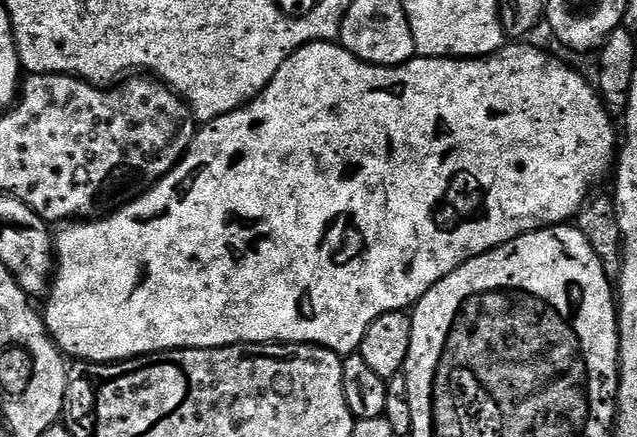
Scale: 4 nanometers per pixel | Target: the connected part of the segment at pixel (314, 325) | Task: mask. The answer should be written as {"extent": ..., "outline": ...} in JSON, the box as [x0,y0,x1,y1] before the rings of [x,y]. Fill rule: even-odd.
{"extent":[41,41,621,363],"outline":[[[332,41],[332,42],[329,42],[329,43],[310,43],[310,44],[309,44],[309,45],[305,45],[305,46],[304,46],[304,47],[302,47],[302,48],[301,48],[301,49],[297,49],[297,53],[293,53],[293,57],[289,57],[289,58],[288,58],[288,59],[287,59],[287,60],[286,60],[286,61],[285,61],[285,65],[281,65],[281,69],[277,69],[277,73],[276,73],[276,74],[275,74],[275,76],[274,76],[274,77],[273,77],[273,81],[269,81],[269,85],[268,85],[268,86],[267,86],[267,88],[266,88],[266,89],[265,89],[265,90],[263,90],[263,91],[262,91],[262,92],[261,92],[261,93],[260,93],[260,94],[259,94],[259,96],[258,96],[258,97],[257,97],[257,98],[256,98],[256,99],[253,99],[253,100],[251,100],[251,102],[250,102],[250,103],[245,103],[245,104],[243,104],[243,106],[242,106],[242,107],[238,107],[238,108],[237,108],[237,110],[236,110],[236,111],[230,111],[230,112],[229,112],[229,113],[225,113],[225,114],[224,114],[224,115],[222,115],[222,116],[221,116],[221,117],[217,117],[217,118],[216,118],[216,119],[214,119],[214,121],[212,121],[212,122],[211,122],[211,123],[204,123],[204,124],[202,124],[202,126],[200,126],[200,127],[199,127],[199,128],[198,128],[198,130],[196,130],[196,132],[195,132],[195,140],[193,140],[193,141],[192,141],[192,143],[191,143],[191,144],[190,144],[190,145],[189,145],[189,149],[188,149],[188,150],[187,150],[187,152],[185,152],[185,154],[183,154],[183,159],[182,159],[182,160],[181,160],[181,161],[180,161],[180,163],[179,163],[179,164],[178,164],[178,165],[176,165],[176,167],[174,167],[174,168],[173,168],[173,170],[172,170],[172,171],[170,171],[170,172],[169,172],[169,173],[168,173],[168,175],[166,175],[166,176],[165,176],[165,178],[163,178],[163,179],[162,179],[162,180],[161,180],[161,181],[157,181],[157,182],[156,182],[156,183],[155,183],[155,184],[154,184],[154,185],[152,185],[152,186],[151,186],[151,187],[150,187],[150,189],[149,189],[149,190],[147,190],[147,192],[146,192],[146,193],[145,193],[145,194],[143,194],[143,195],[138,195],[138,197],[137,197],[137,198],[135,198],[135,200],[134,200],[134,201],[132,201],[132,203],[127,203],[127,204],[126,204],[126,205],[125,205],[125,206],[123,206],[123,208],[122,208],[122,209],[120,209],[120,210],[119,210],[119,211],[113,211],[113,212],[111,212],[111,214],[110,214],[110,215],[108,215],[108,216],[106,216],[106,217],[104,217],[104,218],[101,218],[101,219],[97,219],[97,220],[94,220],[94,221],[75,221],[75,222],[72,222],[72,223],[71,223],[71,224],[70,224],[70,225],[67,225],[67,226],[64,226],[64,227],[63,227],[63,228],[62,228],[62,230],[63,230],[63,229],[64,229],[64,231],[63,231],[63,232],[61,232],[61,233],[60,233],[60,235],[59,235],[59,232],[58,232],[58,234],[56,234],[56,235],[55,235],[55,236],[54,236],[54,239],[53,239],[53,250],[54,250],[54,252],[55,252],[55,262],[56,262],[56,264],[55,264],[55,266],[54,266],[54,268],[53,268],[53,278],[52,278],[52,280],[51,280],[51,285],[50,285],[50,288],[49,288],[49,290],[48,290],[48,292],[47,292],[47,294],[46,294],[46,296],[45,296],[45,302],[47,302],[47,308],[46,308],[46,307],[45,307],[45,306],[44,306],[44,307],[43,307],[43,308],[42,308],[42,311],[41,311],[41,314],[42,314],[42,316],[43,316],[43,324],[45,324],[45,326],[46,326],[46,327],[47,327],[47,331],[48,331],[48,332],[49,332],[49,334],[51,334],[51,339],[52,339],[52,340],[53,340],[53,342],[54,342],[54,343],[56,343],[56,344],[57,344],[57,346],[59,346],[59,349],[60,349],[60,351],[62,351],[62,352],[63,352],[63,354],[64,354],[64,356],[67,356],[67,357],[70,357],[70,358],[71,358],[71,359],[72,359],[72,360],[75,360],[75,361],[82,361],[82,362],[85,362],[85,363],[124,363],[124,362],[125,362],[125,361],[126,361],[126,360],[127,360],[127,359],[137,359],[137,358],[139,358],[139,356],[140,356],[140,355],[155,355],[155,354],[156,354],[156,353],[157,353],[157,352],[158,352],[158,351],[180,351],[180,350],[181,350],[181,349],[213,349],[213,348],[214,348],[214,347],[228,347],[228,346],[229,346],[229,345],[237,345],[237,344],[238,344],[238,343],[312,343],[312,344],[313,344],[313,345],[317,345],[317,346],[318,346],[318,347],[324,347],[324,348],[325,348],[325,349],[329,349],[329,350],[330,350],[330,351],[335,351],[335,352],[337,352],[337,353],[338,353],[338,354],[339,354],[339,355],[341,355],[341,356],[344,356],[344,357],[346,357],[346,356],[349,356],[349,355],[354,355],[354,354],[356,354],[356,352],[358,352],[358,349],[359,349],[359,346],[360,346],[360,345],[361,345],[361,341],[362,341],[362,340],[363,340],[363,338],[364,338],[364,337],[365,337],[365,333],[366,333],[366,332],[367,332],[367,330],[368,330],[368,329],[369,329],[369,325],[373,325],[373,321],[377,321],[377,317],[381,317],[381,316],[382,316],[382,315],[384,315],[384,314],[385,314],[385,313],[389,313],[389,312],[390,312],[390,311],[407,311],[407,310],[408,310],[408,309],[411,309],[411,308],[414,308],[414,306],[415,306],[415,304],[416,304],[416,303],[418,303],[418,302],[419,302],[419,299],[420,299],[420,298],[421,298],[421,297],[425,297],[425,293],[429,293],[429,289],[433,289],[433,285],[437,285],[437,281],[441,281],[441,280],[442,280],[442,279],[444,279],[444,278],[445,278],[445,277],[449,277],[449,273],[453,273],[453,269],[457,269],[457,268],[458,268],[458,267],[459,267],[459,266],[461,266],[461,264],[462,264],[462,263],[464,263],[464,262],[465,262],[465,261],[469,261],[469,260],[470,260],[470,259],[472,259],[472,258],[473,258],[473,257],[477,257],[477,256],[478,256],[478,255],[480,255],[480,254],[481,254],[481,253],[485,253],[485,252],[486,252],[486,251],[492,251],[492,249],[494,249],[494,247],[500,247],[500,246],[501,246],[501,245],[505,245],[505,244],[506,244],[506,243],[508,243],[508,242],[509,242],[509,241],[513,241],[513,240],[514,240],[514,239],[516,239],[516,237],[517,237],[517,236],[518,236],[518,235],[524,235],[524,234],[525,234],[525,232],[527,232],[527,231],[540,231],[540,229],[542,229],[542,227],[557,227],[557,226],[560,226],[560,225],[567,225],[567,224],[570,224],[570,223],[571,223],[571,222],[572,222],[572,220],[574,220],[574,219],[575,219],[575,218],[576,218],[576,216],[578,216],[578,214],[579,214],[579,210],[580,210],[580,209],[581,209],[581,208],[583,208],[583,204],[584,204],[584,203],[586,203],[586,202],[587,202],[587,200],[588,200],[588,199],[590,199],[590,198],[591,198],[591,196],[592,196],[592,194],[593,194],[593,192],[594,192],[594,191],[595,191],[595,190],[596,190],[596,188],[598,188],[598,187],[595,187],[595,186],[597,186],[597,185],[598,185],[598,183],[603,183],[603,182],[605,182],[605,181],[606,181],[606,179],[607,179],[607,175],[608,175],[608,179],[609,179],[609,176],[610,176],[610,175],[611,175],[611,174],[612,174],[612,171],[613,171],[613,164],[614,164],[614,163],[615,163],[615,162],[616,162],[616,159],[617,159],[617,148],[618,148],[618,147],[619,147],[619,146],[620,146],[620,143],[621,143],[621,139],[620,139],[620,136],[619,136],[619,139],[618,139],[618,137],[617,137],[617,136],[615,136],[615,123],[614,123],[614,122],[615,122],[615,123],[616,123],[616,120],[615,120],[615,119],[614,119],[614,118],[613,118],[613,116],[612,116],[612,114],[611,114],[611,112],[610,112],[610,111],[608,111],[608,109],[607,109],[607,106],[606,106],[606,105],[604,105],[604,103],[603,103],[603,99],[602,99],[602,97],[601,97],[601,96],[599,96],[599,92],[598,92],[598,90],[597,90],[597,87],[596,87],[596,84],[595,84],[595,83],[594,83],[594,82],[592,82],[592,80],[591,80],[591,83],[590,83],[590,81],[589,81],[589,80],[587,80],[587,79],[586,79],[586,77],[585,77],[585,76],[583,76],[583,75],[582,75],[582,73],[581,73],[581,72],[579,72],[579,71],[574,71],[574,69],[573,69],[573,68],[571,68],[571,67],[570,67],[570,65],[569,65],[569,64],[567,64],[567,63],[562,63],[562,61],[561,61],[561,60],[559,60],[559,59],[554,59],[554,57],[553,57],[553,56],[551,56],[551,55],[550,55],[550,53],[549,53],[549,52],[547,52],[547,51],[542,51],[542,49],[541,49],[541,48],[539,48],[539,47],[511,47],[511,45],[504,45],[504,46],[503,46],[503,48],[501,48],[501,50],[499,50],[499,51],[497,51],[497,52],[495,52],[495,54],[494,54],[494,55],[488,55],[488,56],[486,56],[486,58],[481,58],[481,59],[436,59],[436,58],[422,58],[422,57],[416,57],[416,58],[414,58],[414,59],[410,59],[410,60],[409,60],[409,62],[408,62],[408,63],[402,63],[402,64],[401,64],[401,65],[397,65],[397,66],[396,66],[396,67],[378,67],[378,66],[377,66],[377,65],[373,65],[373,64],[372,64],[372,63],[362,63],[362,61],[360,61],[360,60],[359,60],[359,58],[358,58],[358,57],[357,57],[357,56],[356,56],[356,55],[354,55],[354,54],[353,54],[353,53],[349,53],[349,52],[348,52],[348,51],[347,51],[347,50],[345,50],[345,48],[344,48],[344,47],[342,47],[342,45],[340,45],[340,44],[339,44],[339,43],[338,43],[338,42],[335,42],[335,41]]]}

